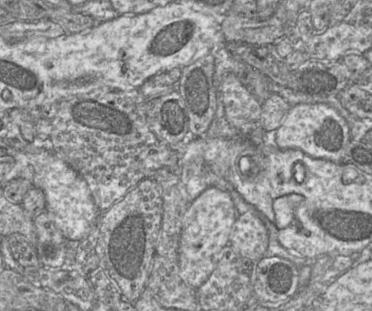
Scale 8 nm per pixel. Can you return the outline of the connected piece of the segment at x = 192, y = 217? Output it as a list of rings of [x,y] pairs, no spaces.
[[[207,187],[192,200],[184,214],[179,244],[180,277],[194,289],[199,288],[216,267],[221,250],[229,245],[230,234],[238,213],[230,193]]]

